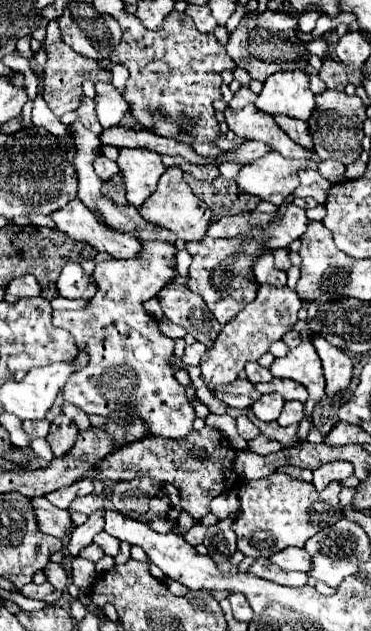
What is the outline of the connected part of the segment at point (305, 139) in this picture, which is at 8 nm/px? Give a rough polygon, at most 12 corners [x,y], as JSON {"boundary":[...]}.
{"boundary":[[276,115],[280,127],[294,143],[312,149],[306,121]]}

